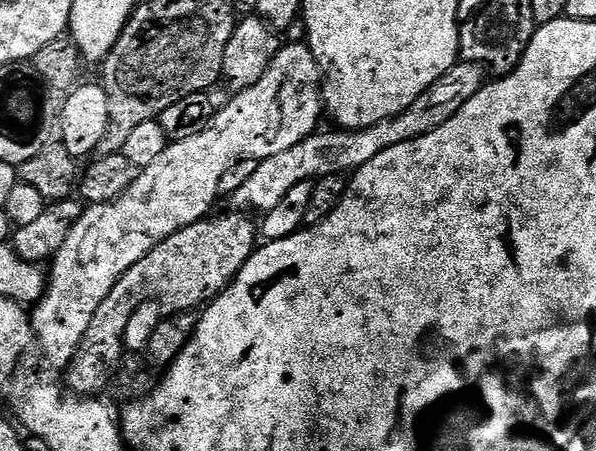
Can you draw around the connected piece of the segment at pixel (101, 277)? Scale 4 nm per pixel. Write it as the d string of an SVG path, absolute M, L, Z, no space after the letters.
M305 41L302 42L294 42L291 44L291 46L283 45L281 49L279 49L278 55L272 60L272 64L268 68L268 72L264 72L264 76L260 76L260 80L256 80L256 84L252 84L248 87L246 90L240 90L237 91L233 95L234 99L231 100L230 103L227 104L226 107L215 109L214 116L211 118L210 123L208 123L207 126L204 127L203 130L200 132L196 132L196 136L188 136L184 140L180 140L179 142L171 141L167 146L164 148L164 152L160 152L160 157L157 158L157 160L152 160L152 164L148 164L147 166L141 167L140 173L135 177L134 183L127 188L126 190L122 191L121 194L118 195L117 198L114 199L112 202L95 202L93 204L87 205L85 209L83 209L82 215L76 220L76 224L72 224L70 226L70 231L68 232L68 236L64 240L64 244L60 244L60 250L54 254L54 257L52 261L49 263L48 266L48 281L44 287L44 293L41 298L38 299L36 305L33 307L32 310L32 325L34 327L34 336L37 342L37 345L40 347L42 345L42 350L44 353L46 353L46 358L48 361L51 362L54 366L59 366L59 368L65 368L70 365L70 362L74 359L74 353L76 352L76 348L80 344L80 340L84 340L84 332L88 332L88 324L92 324L92 316L96 312L96 308L100 308L100 304L104 301L104 296L108 296L108 292L112 292L112 288L116 284L116 280L120 280L120 276L124 276L124 272L128 272L128 268L132 268L132 264L136 264L141 260L142 257L148 253L153 246L156 244L160 244L165 238L168 236L172 236L177 230L182 230L188 225L193 224L193 222L198 222L204 218L207 217L211 213L210 205L213 204L214 201L218 200L220 198L219 192L218 192L218 182L221 180L221 178L224 176L224 172L228 172L229 170L234 169L235 166L239 165L243 160L250 160L246 158L254 158L253 160L261 160L264 158L267 158L268 156L276 156L280 152L285 152L288 148L296 148L296 144L300 144L300 140L304 140L309 134L315 133L319 129L318 126L318 110L319 114L320 111L323 109L322 104L322 96L320 93L320 87L322 84L322 71L318 68L318 62L314 58L313 52L311 52L309 45Z

